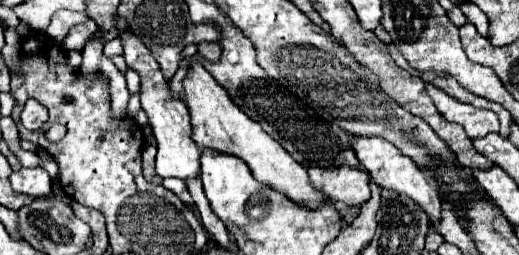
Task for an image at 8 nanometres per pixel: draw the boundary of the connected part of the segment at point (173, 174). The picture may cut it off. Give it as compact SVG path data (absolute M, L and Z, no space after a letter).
M123 30L119 34L119 38L121 38L121 44L123 44L123 58L125 58L127 66L141 76L141 90L139 90L141 108L145 110L149 124L153 128L153 136L157 140L157 174L161 178L181 178L181 180L187 180L195 174L199 176L201 150L191 140L189 110L187 110L185 102L179 100L171 92L169 80L163 78L157 60L151 56L147 46L143 46L143 42L135 34L131 34L131 30Z

